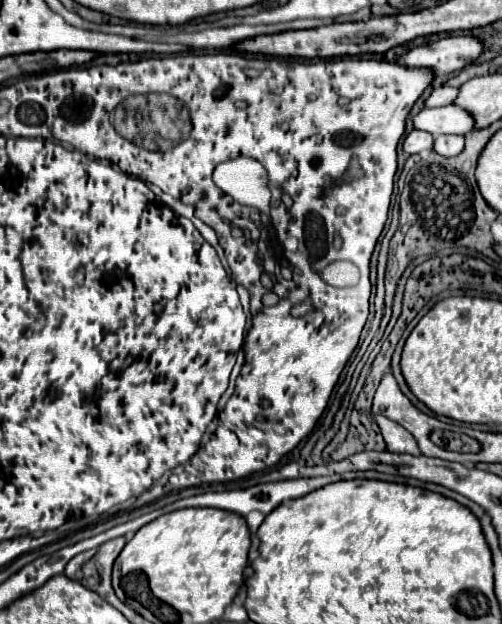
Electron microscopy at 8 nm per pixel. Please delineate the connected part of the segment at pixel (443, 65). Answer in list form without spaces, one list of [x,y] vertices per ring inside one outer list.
[[[471,34],[447,36],[437,42],[413,48],[403,56],[403,62],[407,66],[433,66],[435,74],[441,74],[441,72],[463,70],[483,52],[485,44]]]

